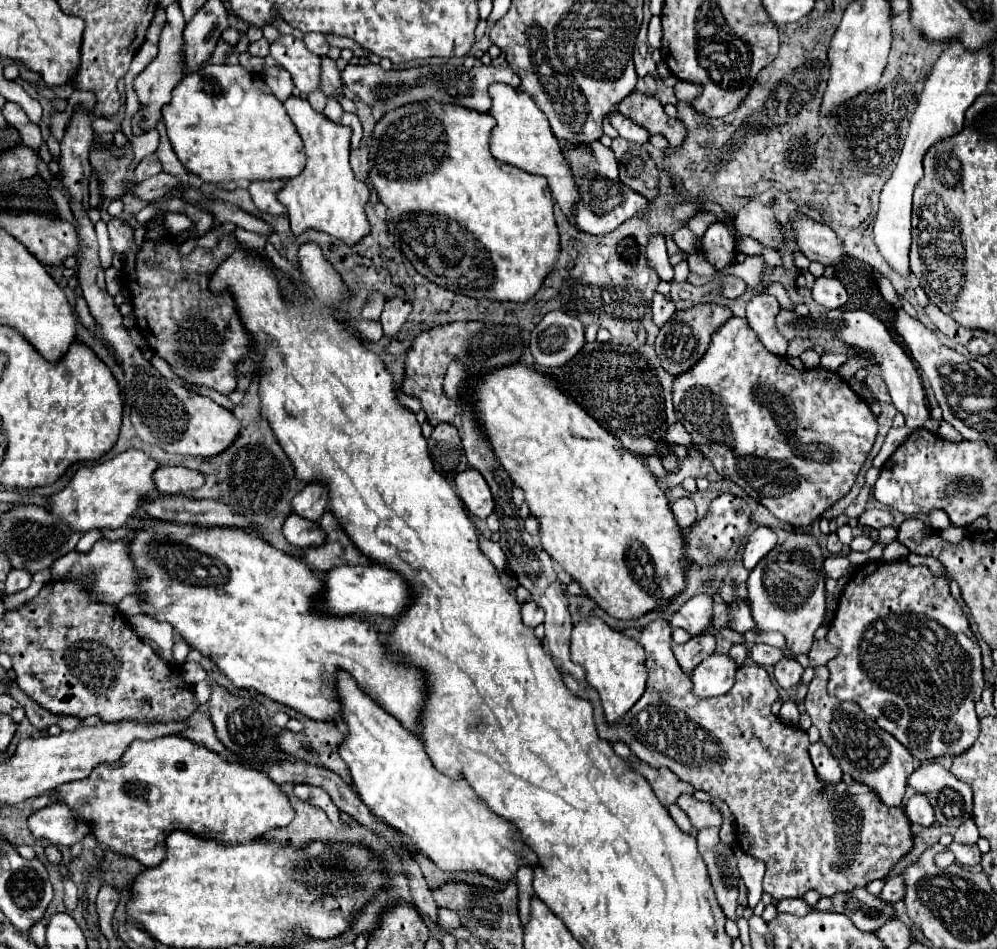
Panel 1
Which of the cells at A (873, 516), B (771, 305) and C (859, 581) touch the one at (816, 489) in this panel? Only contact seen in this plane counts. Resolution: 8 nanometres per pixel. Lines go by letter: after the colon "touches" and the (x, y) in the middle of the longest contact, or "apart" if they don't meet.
A: apart
B: touches (760, 339)
C: apart

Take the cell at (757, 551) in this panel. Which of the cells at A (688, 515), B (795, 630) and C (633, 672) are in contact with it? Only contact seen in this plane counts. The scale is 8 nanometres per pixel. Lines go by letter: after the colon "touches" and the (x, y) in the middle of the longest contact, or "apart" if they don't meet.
A: apart
B: touches (763, 557)
C: apart

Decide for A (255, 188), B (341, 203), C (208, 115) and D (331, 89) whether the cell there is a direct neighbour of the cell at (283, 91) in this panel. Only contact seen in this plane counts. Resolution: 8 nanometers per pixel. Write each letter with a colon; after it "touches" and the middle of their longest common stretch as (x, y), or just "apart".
A: apart
B: touches (288, 97)
C: touches (271, 90)
D: apart

